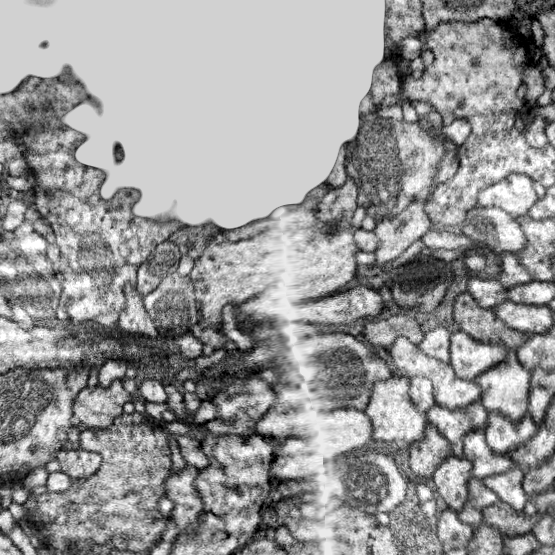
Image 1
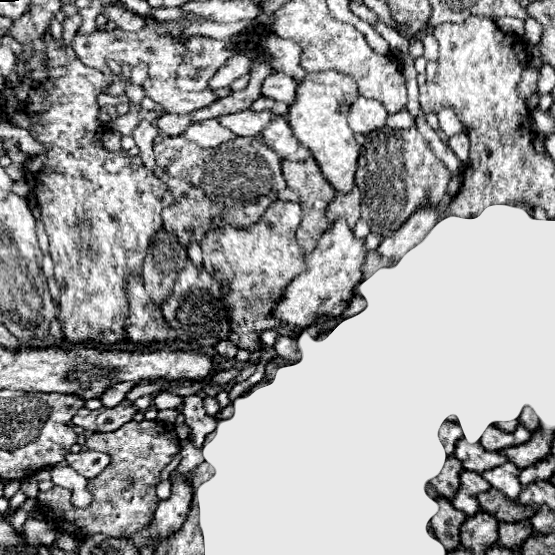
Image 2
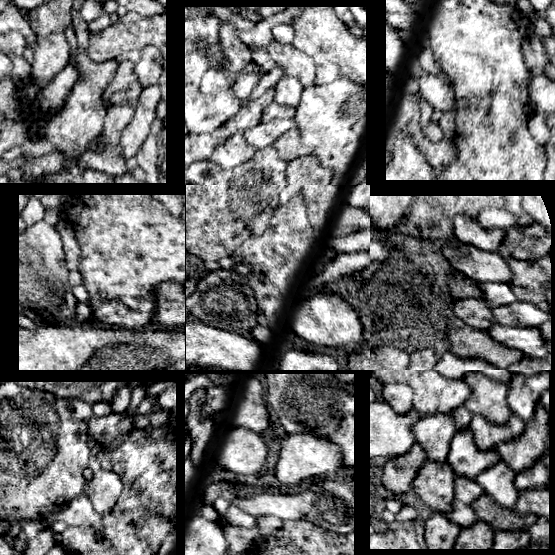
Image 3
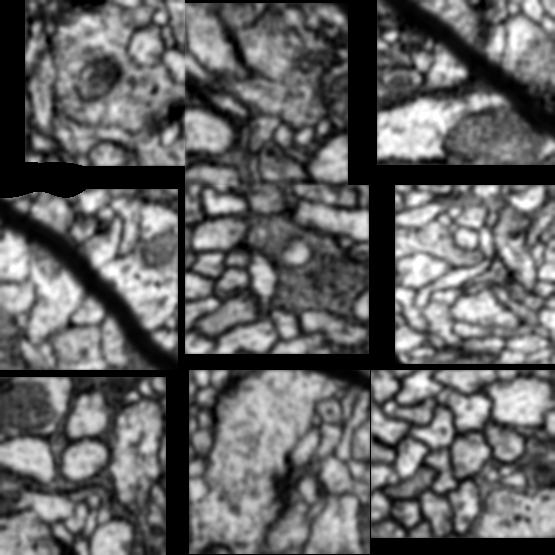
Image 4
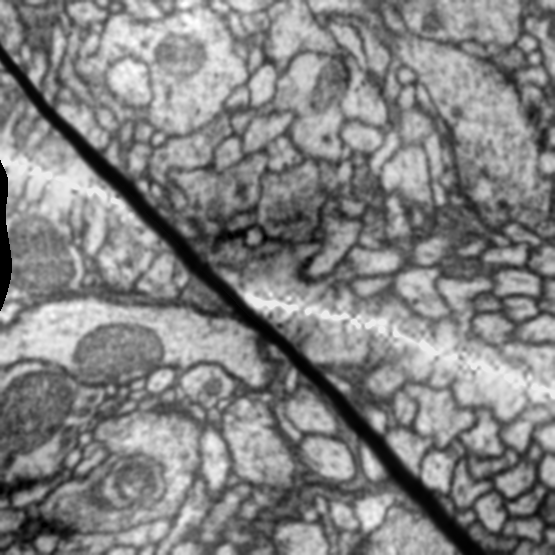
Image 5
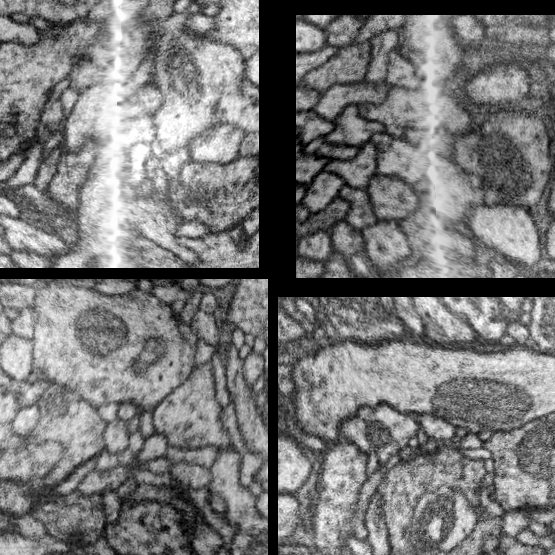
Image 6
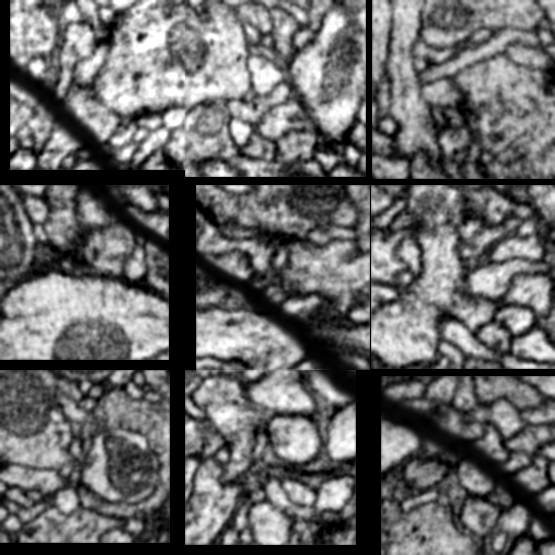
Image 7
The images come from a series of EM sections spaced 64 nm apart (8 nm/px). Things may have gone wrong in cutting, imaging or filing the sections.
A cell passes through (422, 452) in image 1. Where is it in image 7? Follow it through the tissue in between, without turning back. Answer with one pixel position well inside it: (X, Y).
(420, 474)

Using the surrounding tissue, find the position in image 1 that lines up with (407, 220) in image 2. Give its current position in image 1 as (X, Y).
(406, 198)

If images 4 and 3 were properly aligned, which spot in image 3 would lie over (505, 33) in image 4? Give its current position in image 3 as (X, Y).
(60, 233)

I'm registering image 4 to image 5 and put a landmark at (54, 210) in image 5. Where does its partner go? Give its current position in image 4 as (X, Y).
(517, 35)

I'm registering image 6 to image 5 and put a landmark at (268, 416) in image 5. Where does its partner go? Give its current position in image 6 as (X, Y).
(323, 471)

